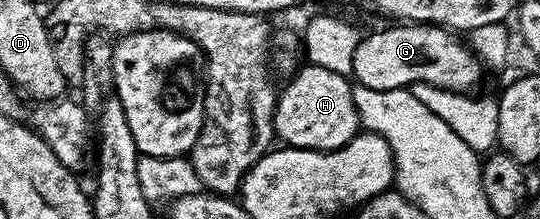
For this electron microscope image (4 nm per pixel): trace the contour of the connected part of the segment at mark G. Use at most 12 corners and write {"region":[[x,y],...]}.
{"region":[[441,25],[368,34],[352,59],[362,87],[427,82],[467,90],[482,65]]}

